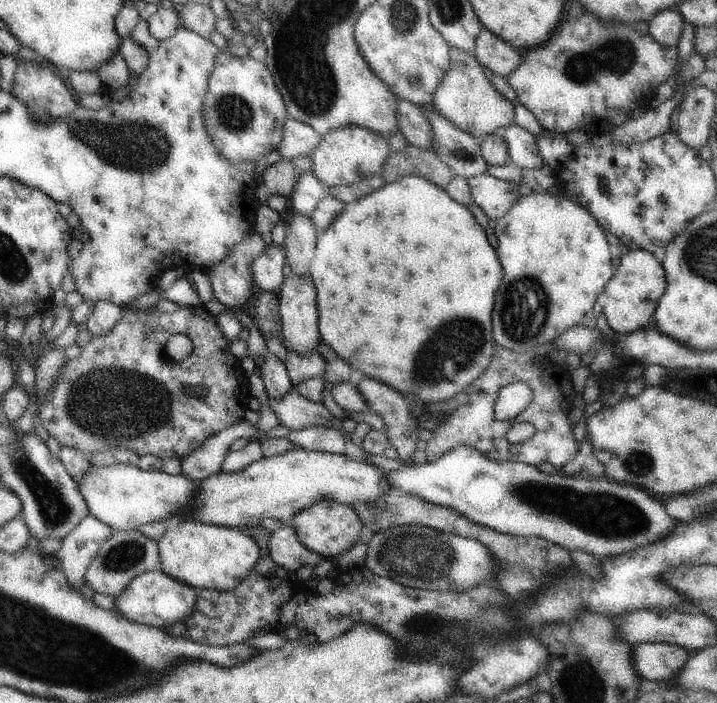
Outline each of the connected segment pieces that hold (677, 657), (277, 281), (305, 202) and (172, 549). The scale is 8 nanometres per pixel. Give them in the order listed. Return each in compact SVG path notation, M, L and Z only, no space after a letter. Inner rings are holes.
M666 643L636 644L629 653L631 667L648 680L672 680L691 654L687 648Z
M268 246L253 262L252 272L257 291L278 292L283 283L285 249Z
M312 170L306 172L291 196L294 211L298 215L311 217L316 205L326 194L328 194L328 188L318 180Z
M194 521L170 523L157 543L160 570L199 591L232 592L254 572L260 558L258 544L247 531Z

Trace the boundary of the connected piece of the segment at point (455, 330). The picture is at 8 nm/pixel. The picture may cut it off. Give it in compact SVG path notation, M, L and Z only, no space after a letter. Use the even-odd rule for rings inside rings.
M409 176L390 184L386 183L385 186L381 186L371 194L348 203L330 225L330 228L318 235L309 266L308 276L318 292L317 307L321 342L330 346L351 368L353 366L360 368L368 379L387 384L399 392L409 404L417 405L414 416L418 418L425 414L424 408L426 406L452 400L456 394L465 391L479 376L486 372L494 356L496 344L492 338L490 316L492 316L492 308L494 308L496 290L502 284L504 270L502 270L502 265L496 256L496 251L488 244L486 231L478 224L469 209L450 198L447 191L422 177Z

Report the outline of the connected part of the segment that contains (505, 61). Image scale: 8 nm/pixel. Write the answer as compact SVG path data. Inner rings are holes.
M483 28L475 46L477 61L495 75L509 77L524 60L524 52L510 46L493 32Z

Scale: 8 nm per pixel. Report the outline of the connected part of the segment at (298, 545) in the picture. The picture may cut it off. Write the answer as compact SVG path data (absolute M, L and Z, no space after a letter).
M282 525L275 533L271 534L267 543L270 551L269 557L275 562L276 568L294 574L303 566L318 566L326 560L325 556L308 550L297 537L293 525Z

